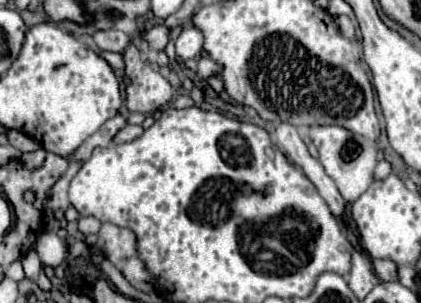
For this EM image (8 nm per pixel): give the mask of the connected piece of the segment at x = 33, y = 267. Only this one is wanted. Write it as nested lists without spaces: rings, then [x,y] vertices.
[[[29,251],[29,253],[27,253],[27,255],[23,255],[19,261],[21,261],[21,265],[23,265],[25,275],[27,275],[29,279],[37,281],[37,277],[39,277],[39,273],[41,273],[41,269],[43,269],[39,255],[37,255],[35,251]]]

